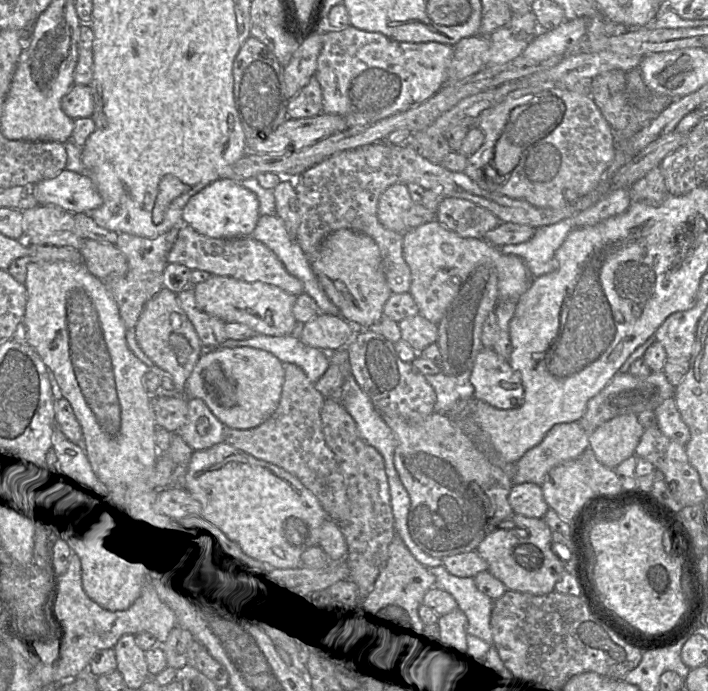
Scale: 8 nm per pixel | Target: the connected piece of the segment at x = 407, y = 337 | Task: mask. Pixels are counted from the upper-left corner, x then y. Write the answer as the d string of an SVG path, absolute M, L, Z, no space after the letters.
M420 314L407 317L398 322L401 340L416 352L421 352L428 345L437 342L438 325Z

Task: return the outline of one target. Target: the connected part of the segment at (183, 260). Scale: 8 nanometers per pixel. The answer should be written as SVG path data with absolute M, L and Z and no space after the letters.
M182 225L168 255L168 263L178 263L192 270L209 272L212 276L226 276L253 283L274 285L285 292L298 296L303 292L299 279L292 276L277 255L262 242L251 236L243 238L212 238L200 234L191 226Z

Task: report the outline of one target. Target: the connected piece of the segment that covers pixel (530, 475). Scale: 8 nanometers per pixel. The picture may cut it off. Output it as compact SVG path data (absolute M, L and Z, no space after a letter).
M578 421L553 426L540 443L526 451L516 462L512 483L516 485L530 482L541 486L550 469L579 458L589 448L589 436Z

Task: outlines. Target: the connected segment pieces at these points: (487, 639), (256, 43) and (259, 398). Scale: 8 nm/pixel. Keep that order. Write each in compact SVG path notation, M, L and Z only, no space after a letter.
M445 566L428 568L435 576L434 587L448 592L468 620L468 635L493 647L490 626L494 601L480 592L474 578L461 578L450 574Z
M250 36L233 64L234 100L246 138L265 138L288 119L283 68L276 56L257 38Z
M217 347L200 356L186 382L185 397L203 400L225 427L253 429L276 411L284 377L283 363L269 352L250 347Z

